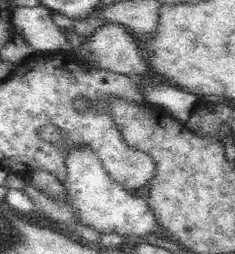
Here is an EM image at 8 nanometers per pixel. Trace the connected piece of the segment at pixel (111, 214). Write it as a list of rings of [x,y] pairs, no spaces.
[[[71,147],[69,148],[69,156],[67,156],[67,160],[65,160],[65,164],[67,165],[67,182],[63,184],[66,190],[66,197],[71,199],[71,204],[66,204],[73,207],[73,211],[77,213],[76,215],[76,223],[77,225],[83,225],[83,227],[91,227],[94,228],[99,233],[107,233],[107,232],[117,232],[120,235],[131,236],[133,238],[162,238],[161,228],[159,228],[155,213],[153,213],[153,209],[149,209],[149,202],[143,200],[139,195],[136,195],[136,190],[125,190],[122,186],[119,186],[110,176],[107,174],[107,171],[103,168],[101,164],[101,159],[96,156],[96,154],[89,147]]]

